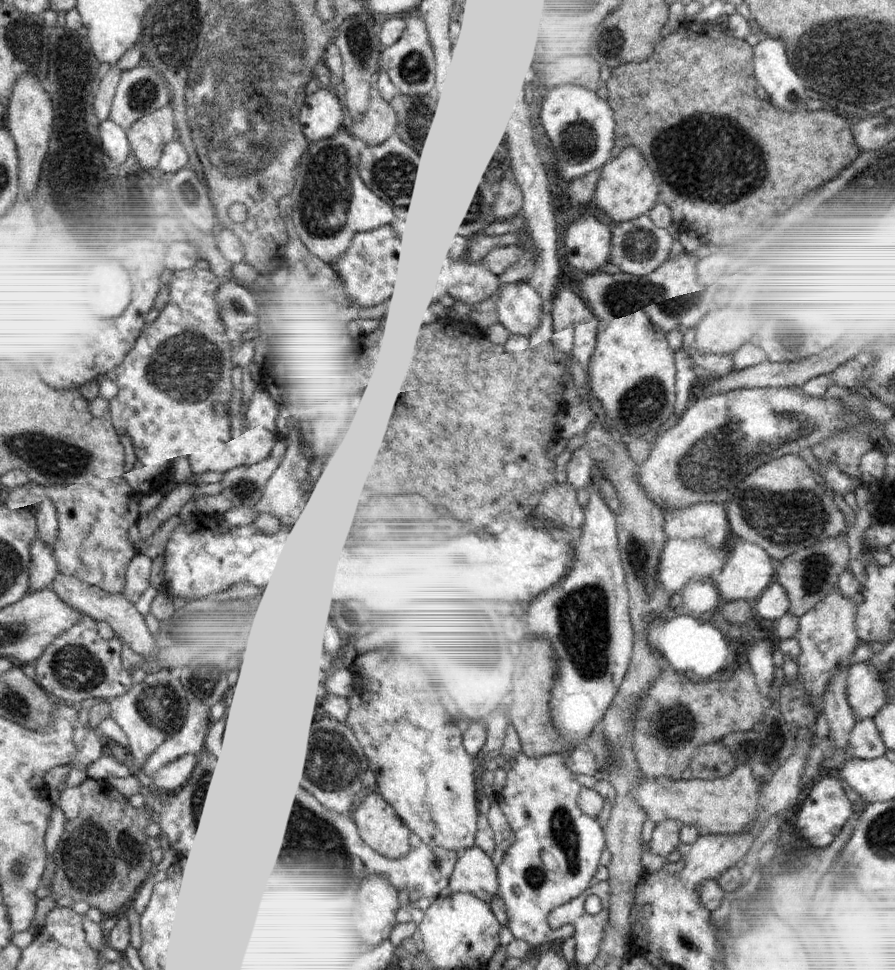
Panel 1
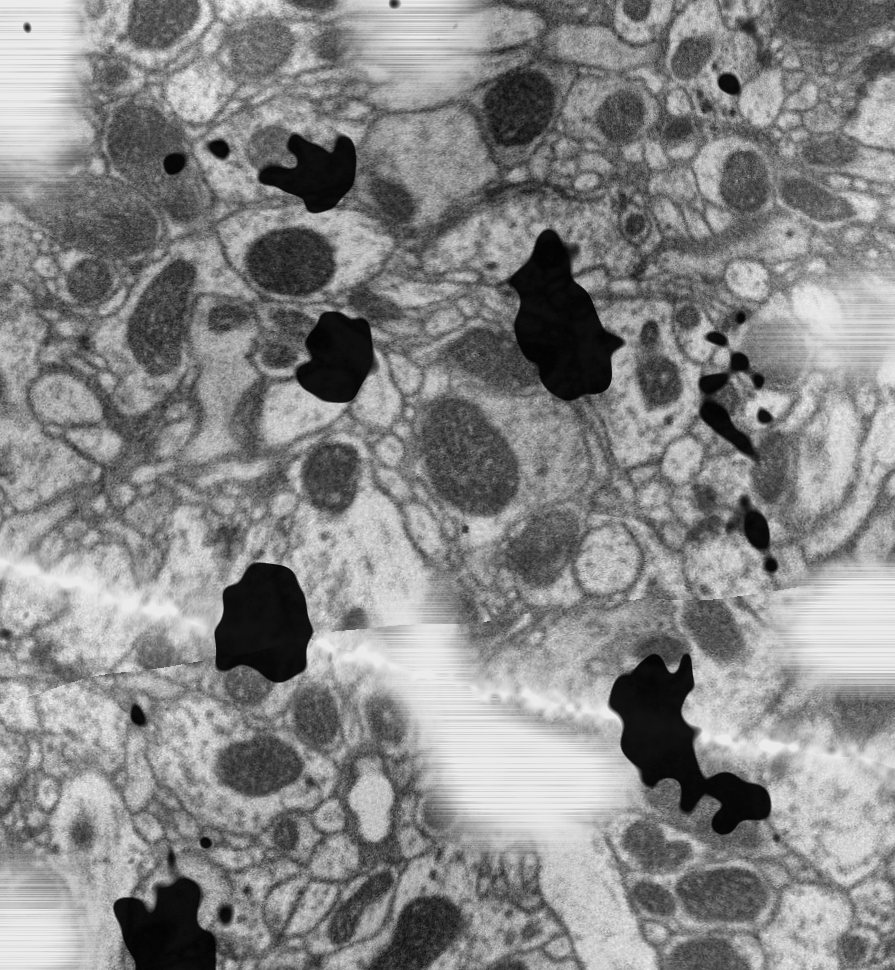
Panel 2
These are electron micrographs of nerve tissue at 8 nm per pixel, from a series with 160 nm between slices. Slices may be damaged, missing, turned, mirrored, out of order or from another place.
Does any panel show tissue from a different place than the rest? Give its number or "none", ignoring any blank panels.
none

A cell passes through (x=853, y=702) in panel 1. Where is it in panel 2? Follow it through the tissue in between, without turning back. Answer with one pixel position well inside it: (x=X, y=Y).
(x=339, y=858)

